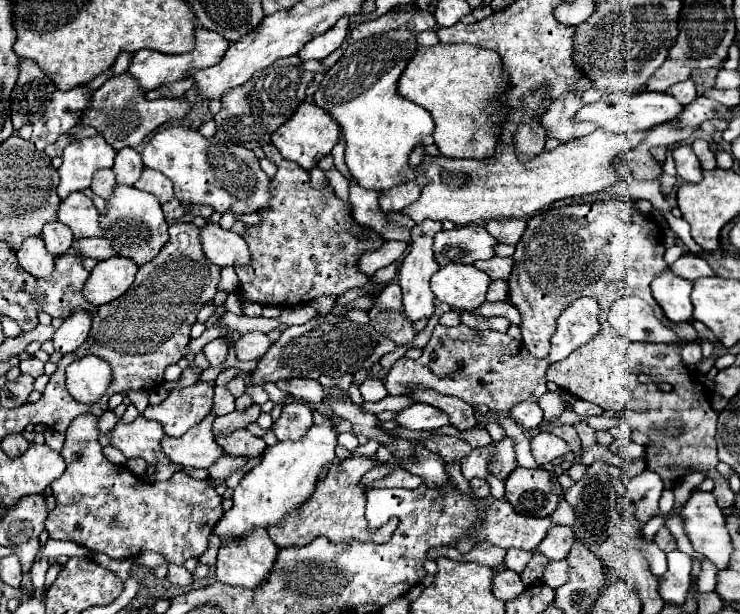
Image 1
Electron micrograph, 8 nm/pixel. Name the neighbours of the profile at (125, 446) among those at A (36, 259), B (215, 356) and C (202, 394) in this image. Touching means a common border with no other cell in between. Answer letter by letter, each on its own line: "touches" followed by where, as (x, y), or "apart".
A: apart
B: apart
C: touches (155, 421)

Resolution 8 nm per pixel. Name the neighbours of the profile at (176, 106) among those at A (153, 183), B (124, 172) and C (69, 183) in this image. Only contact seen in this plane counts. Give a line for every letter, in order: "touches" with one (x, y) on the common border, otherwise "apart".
A: apart
B: touches (125, 147)
C: touches (107, 142)

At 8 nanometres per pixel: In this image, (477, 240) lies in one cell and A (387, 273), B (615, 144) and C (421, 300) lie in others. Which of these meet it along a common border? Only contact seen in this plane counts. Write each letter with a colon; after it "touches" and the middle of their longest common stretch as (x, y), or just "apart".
A: apart
B: touches (467, 224)
C: touches (432, 248)

